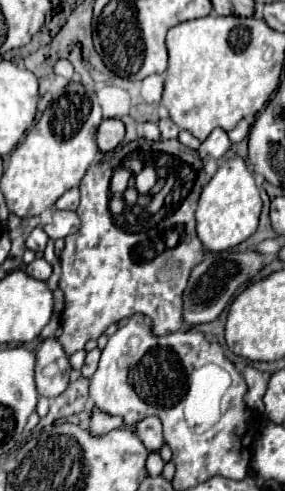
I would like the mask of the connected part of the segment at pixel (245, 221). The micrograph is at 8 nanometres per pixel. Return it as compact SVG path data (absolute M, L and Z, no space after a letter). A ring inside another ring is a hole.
M233 157L221 163L213 179L205 185L199 205L195 211L197 219L197 235L207 251L225 251L239 243L243 243L251 233L255 233L259 225L261 213L261 197L255 185L253 175L249 173L245 161L241 157Z

